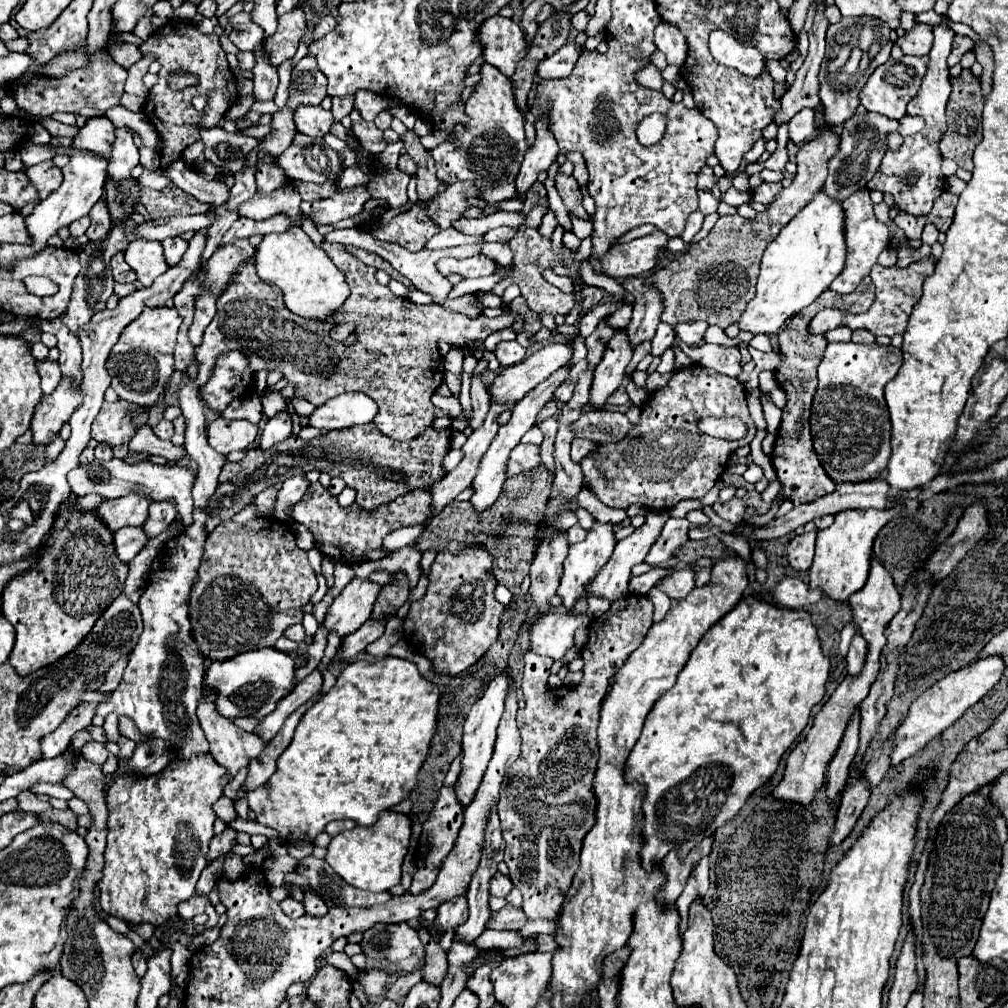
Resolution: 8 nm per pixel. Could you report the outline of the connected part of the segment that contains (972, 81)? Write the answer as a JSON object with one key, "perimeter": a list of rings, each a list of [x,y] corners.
{"perimeter":[[[963,70],[957,78],[951,78],[953,92],[947,102],[947,132],[939,142],[939,150],[943,158],[951,158],[963,170],[973,170],[973,150],[981,142],[981,112],[983,112],[983,96],[979,80],[971,74],[971,70]]]}

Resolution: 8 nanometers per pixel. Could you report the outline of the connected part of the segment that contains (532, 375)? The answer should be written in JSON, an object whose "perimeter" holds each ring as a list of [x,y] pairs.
{"perimeter":[[[545,344],[539,350],[533,350],[523,362],[503,368],[497,374],[495,382],[489,386],[489,402],[509,404],[517,402],[539,382],[547,380],[557,368],[561,368],[571,358],[569,344]]]}

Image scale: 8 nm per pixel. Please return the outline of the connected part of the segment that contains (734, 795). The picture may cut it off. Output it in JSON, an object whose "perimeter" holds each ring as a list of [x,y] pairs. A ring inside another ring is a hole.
{"perimeter":[[[743,596],[741,602],[729,614],[725,614],[705,634],[705,638],[701,638],[701,642],[697,644],[697,648],[689,656],[689,662],[679,672],[675,686],[655,702],[653,710],[649,712],[649,716],[645,720],[643,734],[637,740],[637,744],[633,746],[633,750],[631,750],[629,758],[627,758],[627,764],[625,764],[627,782],[637,780],[637,782],[647,786],[647,794],[645,794],[645,800],[643,800],[645,848],[641,850],[641,862],[643,862],[645,870],[651,870],[655,862],[661,862],[667,856],[669,850],[679,850],[681,858],[685,858],[685,854],[689,854],[689,850],[693,846],[697,846],[705,836],[711,836],[719,826],[723,826],[729,818],[733,818],[743,808],[743,804],[751,796],[751,792],[755,792],[759,786],[763,786],[777,772],[781,756],[797,740],[797,736],[803,732],[803,728],[807,726],[811,708],[815,704],[819,704],[821,698],[825,696],[825,684],[829,680],[829,672],[831,672],[831,662],[821,650],[817,628],[813,626],[809,612],[805,612],[805,610],[787,610],[787,608],[769,604],[769,602],[765,602],[765,600],[757,598],[757,596]]]}

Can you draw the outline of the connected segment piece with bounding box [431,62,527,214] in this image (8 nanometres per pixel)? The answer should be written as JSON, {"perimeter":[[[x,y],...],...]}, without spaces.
{"perimeter":[[[489,62],[481,64],[481,80],[473,86],[471,98],[465,102],[465,114],[469,122],[457,124],[449,140],[441,142],[431,150],[437,166],[437,178],[453,184],[459,180],[473,180],[481,190],[489,208],[485,214],[495,212],[495,204],[505,198],[515,198],[515,176],[519,172],[521,160],[527,152],[523,124],[525,118],[519,114],[511,80],[503,76]]]}

